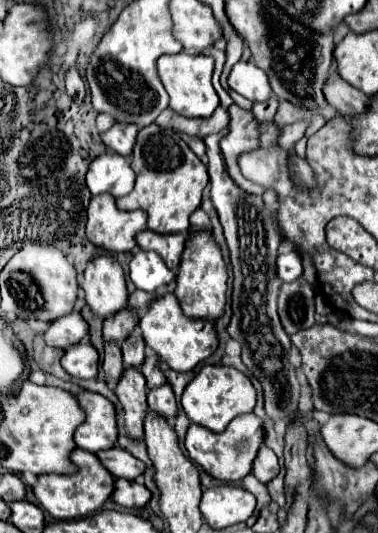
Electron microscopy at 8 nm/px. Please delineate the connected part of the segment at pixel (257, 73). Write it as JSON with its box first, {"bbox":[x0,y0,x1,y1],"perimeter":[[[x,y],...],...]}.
{"bbox":[228,62,272,102],"perimeter":[[[236,62],[228,76],[228,86],[252,102],[264,102],[272,94],[264,70],[254,62]]]}

